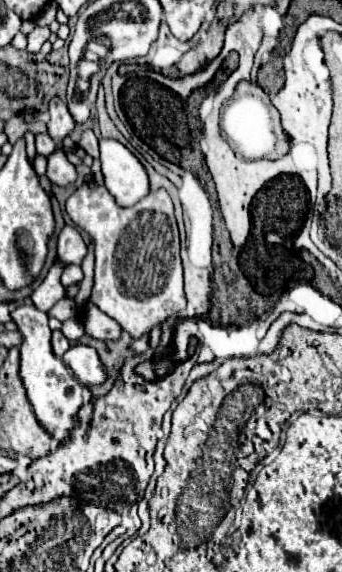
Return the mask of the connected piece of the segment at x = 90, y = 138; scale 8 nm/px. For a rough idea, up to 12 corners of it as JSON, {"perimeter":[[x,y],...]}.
{"perimeter":[[84,130],[80,142],[66,154],[76,153],[79,147],[88,156],[98,158],[98,138],[92,130]]}

